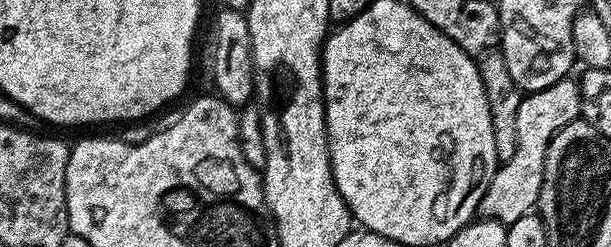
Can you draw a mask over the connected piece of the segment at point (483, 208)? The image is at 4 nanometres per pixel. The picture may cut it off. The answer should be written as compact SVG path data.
M561 78L550 81L547 88L526 93L519 104L519 113L515 115L515 153L511 160L498 165L495 176L491 176L491 184L487 184L487 192L483 192L483 200L479 200L477 214L487 220L502 222L506 228L515 224L522 216L534 213L537 210L539 192L543 188L543 164L547 160L547 148L557 132L563 129L568 122L581 117L581 87L576 81Z

